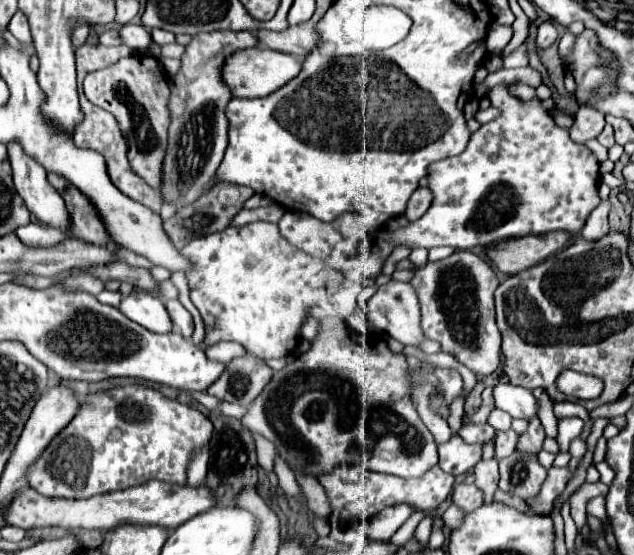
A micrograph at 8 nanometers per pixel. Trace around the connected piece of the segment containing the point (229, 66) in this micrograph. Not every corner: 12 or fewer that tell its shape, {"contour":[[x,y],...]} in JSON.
{"contour":[[240,49],[220,71],[234,97],[266,97],[302,57]]}

